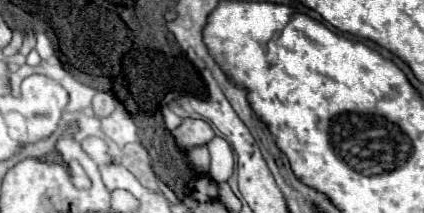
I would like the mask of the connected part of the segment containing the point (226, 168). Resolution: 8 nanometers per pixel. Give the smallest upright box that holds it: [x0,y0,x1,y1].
[208,137,234,183]

